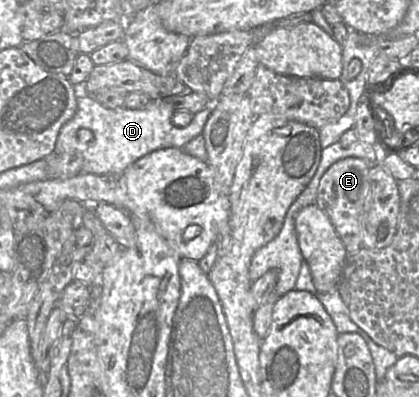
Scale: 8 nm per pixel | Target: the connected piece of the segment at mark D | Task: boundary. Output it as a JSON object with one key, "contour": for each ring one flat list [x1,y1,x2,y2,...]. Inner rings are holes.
{"contour":[[87,94,77,99,76,112,60,129,53,152,67,153,82,160,82,174,120,176,142,156,164,148,183,148,186,143,201,135,212,109,211,102,196,112,187,126,177,127,172,123,172,116,176,110,164,98,151,100,140,109,125,106,110,109]]}

